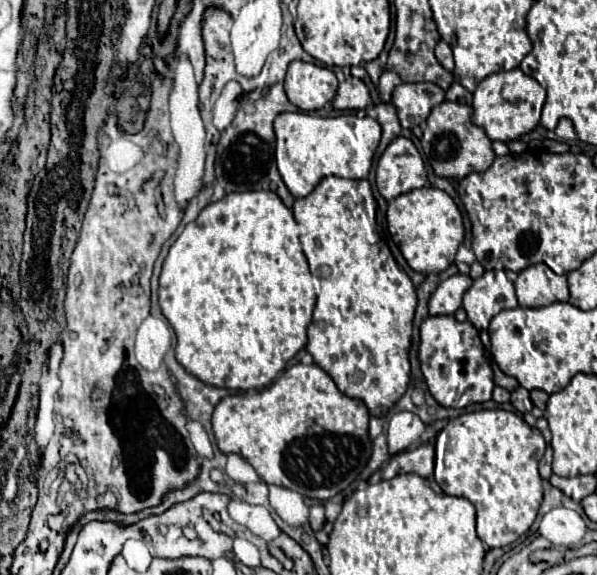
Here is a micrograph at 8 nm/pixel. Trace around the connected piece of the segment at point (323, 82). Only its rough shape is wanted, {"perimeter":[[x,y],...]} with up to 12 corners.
{"perimeter":[[293,61],[285,93],[303,111],[335,97],[327,67]]}

